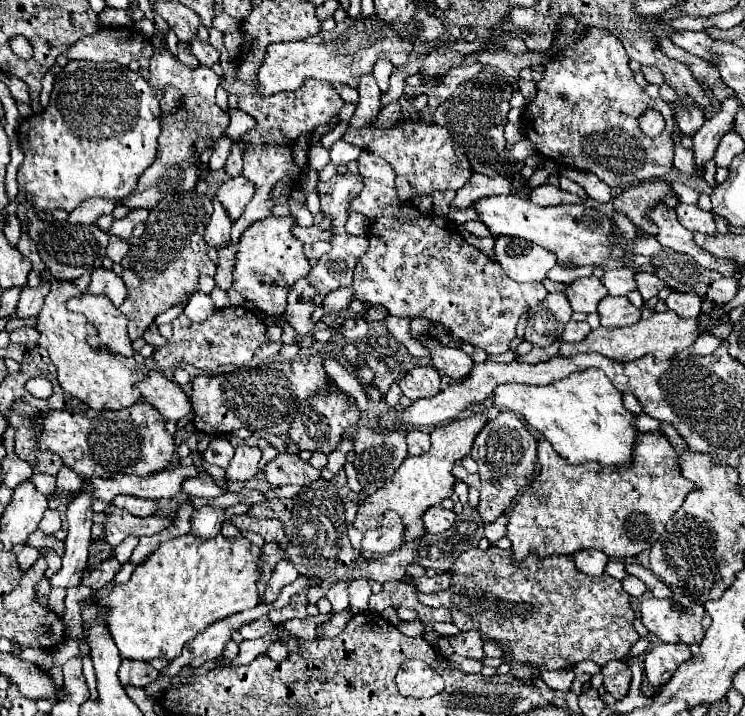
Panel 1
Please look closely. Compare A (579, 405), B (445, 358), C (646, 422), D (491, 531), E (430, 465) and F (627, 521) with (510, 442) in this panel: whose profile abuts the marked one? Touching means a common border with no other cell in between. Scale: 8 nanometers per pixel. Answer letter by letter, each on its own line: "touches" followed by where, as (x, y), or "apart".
A: touches (515, 414)
B: apart
C: apart
D: touches (495, 519)
E: touches (474, 437)
F: touches (538, 461)

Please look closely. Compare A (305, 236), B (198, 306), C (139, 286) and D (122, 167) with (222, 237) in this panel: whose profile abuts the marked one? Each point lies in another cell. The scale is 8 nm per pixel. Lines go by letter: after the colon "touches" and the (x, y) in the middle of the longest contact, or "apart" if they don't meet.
A: apart
B: apart
C: touches (206, 224)
D: apart

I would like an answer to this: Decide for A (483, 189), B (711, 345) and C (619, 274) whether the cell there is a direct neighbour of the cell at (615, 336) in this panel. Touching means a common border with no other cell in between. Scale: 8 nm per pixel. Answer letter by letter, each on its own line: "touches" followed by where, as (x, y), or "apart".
A: apart
B: touches (693, 343)
C: apart

